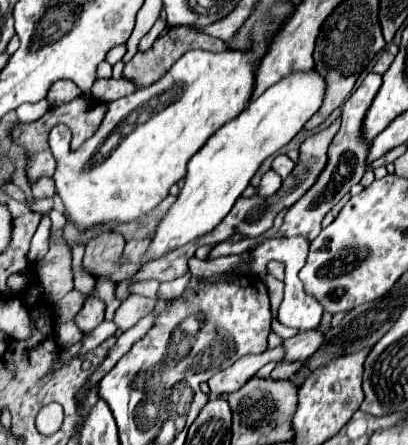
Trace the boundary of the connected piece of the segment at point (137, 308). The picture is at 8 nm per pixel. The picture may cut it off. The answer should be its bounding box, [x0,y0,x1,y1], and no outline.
[114,295,154,331]

